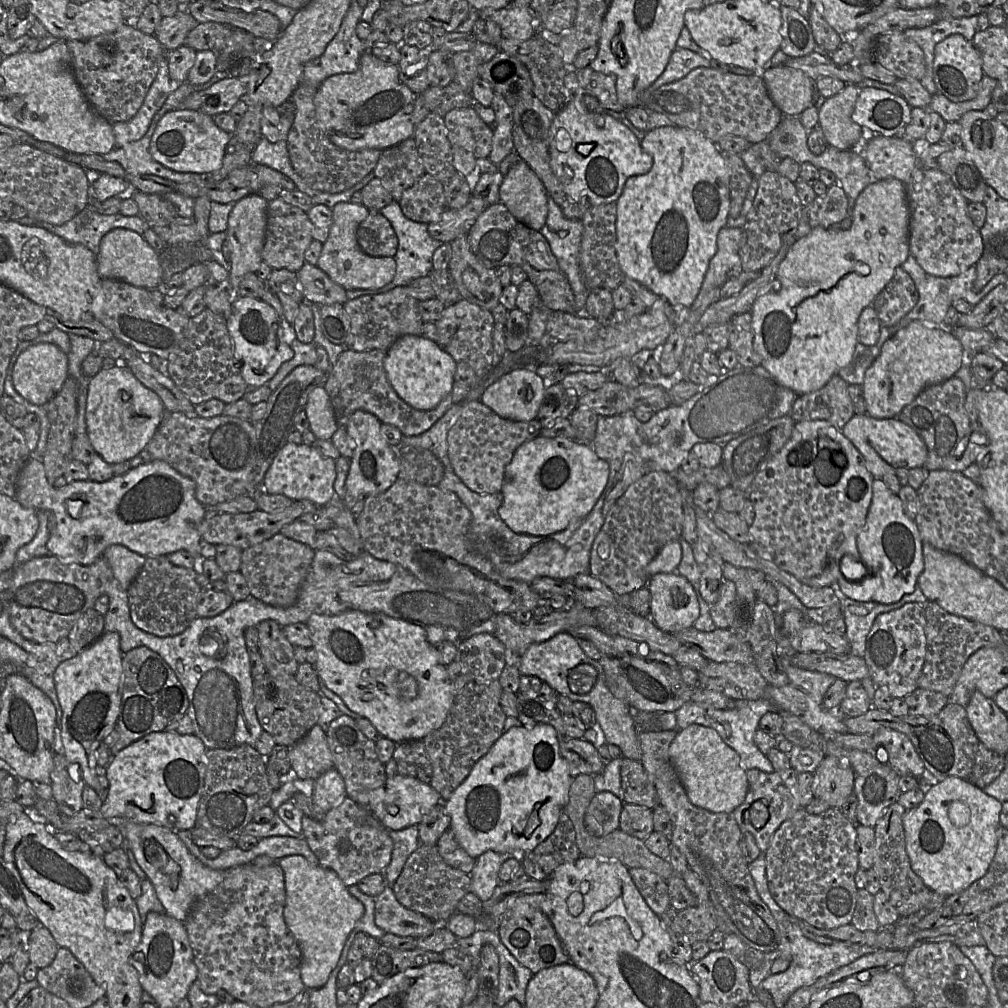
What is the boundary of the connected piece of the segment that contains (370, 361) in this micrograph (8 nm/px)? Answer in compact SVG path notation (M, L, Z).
M347 349L331 366L324 388L328 393L340 426L345 426L348 418L357 410L364 410L375 415L382 423L397 427L404 436L417 436L428 431L452 406L467 401L473 387L454 382L452 391L434 409L416 410L405 403L390 385L384 359L387 351L367 350L356 352Z

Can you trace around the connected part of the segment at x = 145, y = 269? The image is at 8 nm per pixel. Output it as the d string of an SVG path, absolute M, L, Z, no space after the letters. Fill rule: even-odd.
M115 228L104 235L96 263L98 275L102 279L122 281L148 290L161 288L163 285L163 269L159 254L143 236L129 229Z

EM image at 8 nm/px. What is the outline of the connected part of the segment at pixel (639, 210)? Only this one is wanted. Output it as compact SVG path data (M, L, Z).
M676 125L645 132L641 142L653 157L651 170L627 179L618 198L616 254L623 274L647 287L673 308L690 308L702 287L709 262L717 251L718 232L727 225L730 210L729 169L717 145L698 131Z

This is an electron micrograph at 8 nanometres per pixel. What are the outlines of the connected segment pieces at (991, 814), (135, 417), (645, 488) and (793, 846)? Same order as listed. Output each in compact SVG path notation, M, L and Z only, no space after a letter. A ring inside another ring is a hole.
M949 776L924 790L925 797L920 805L915 809L906 810L903 816L906 851L912 870L924 884L933 892L951 896L963 891L987 872L997 850L997 829L1000 826L1002 804L974 784L954 776ZM954 800L965 802L970 809L971 817L966 826L957 827L949 819L949 806Z
M127 367L101 369L89 382L85 412L86 434L96 453L109 464L130 461L146 451L148 443L164 418L164 413L166 410L159 396L138 381Z
M653 471L630 485L608 512L590 553L589 575L597 578L617 596L647 586L647 566L669 542L681 539L683 508L680 485L673 474Z
M800 808L774 833L765 857L769 891L790 916L818 929L835 929L852 923L859 890L855 881L860 868L857 824L846 818L840 809L829 808L822 814L814 815Z

